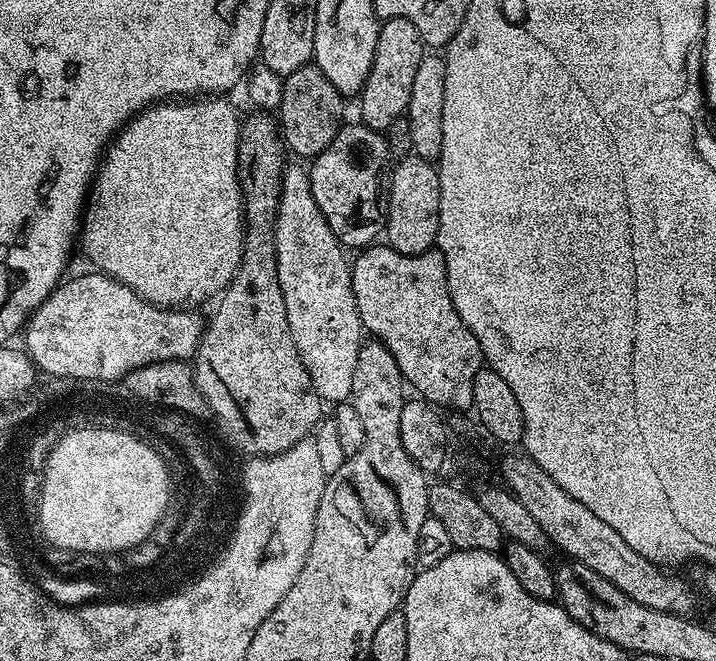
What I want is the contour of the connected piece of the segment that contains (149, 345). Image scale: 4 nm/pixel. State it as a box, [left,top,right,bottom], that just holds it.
[22,270,202,381]

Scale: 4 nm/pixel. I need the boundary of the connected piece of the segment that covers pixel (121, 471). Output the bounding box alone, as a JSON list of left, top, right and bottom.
[40,427,170,554]

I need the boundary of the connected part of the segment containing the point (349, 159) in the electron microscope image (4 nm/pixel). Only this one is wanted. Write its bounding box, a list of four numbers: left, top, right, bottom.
[310,122,390,249]

